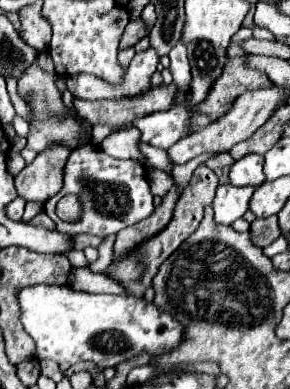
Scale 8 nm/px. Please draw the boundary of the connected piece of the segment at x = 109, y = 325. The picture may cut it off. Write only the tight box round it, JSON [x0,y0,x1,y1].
[17,284,183,368]

